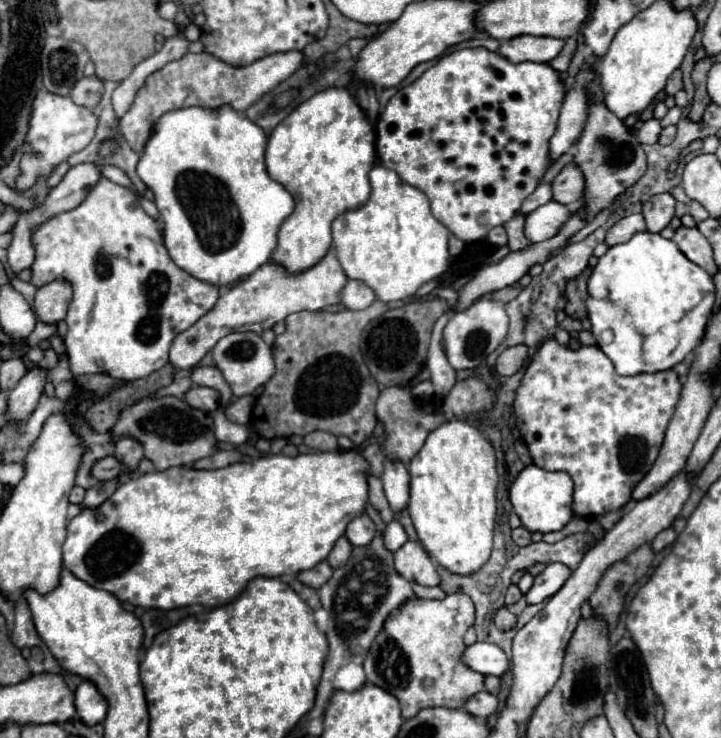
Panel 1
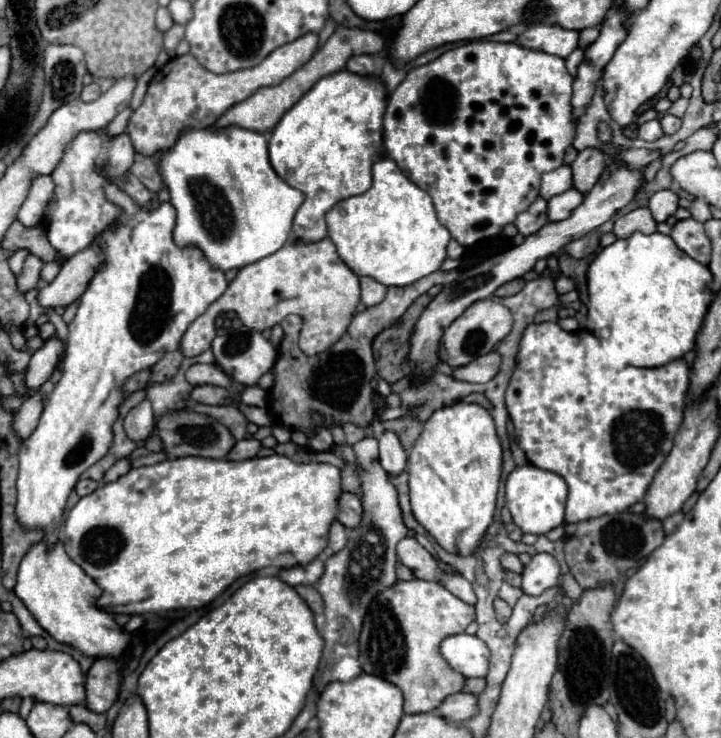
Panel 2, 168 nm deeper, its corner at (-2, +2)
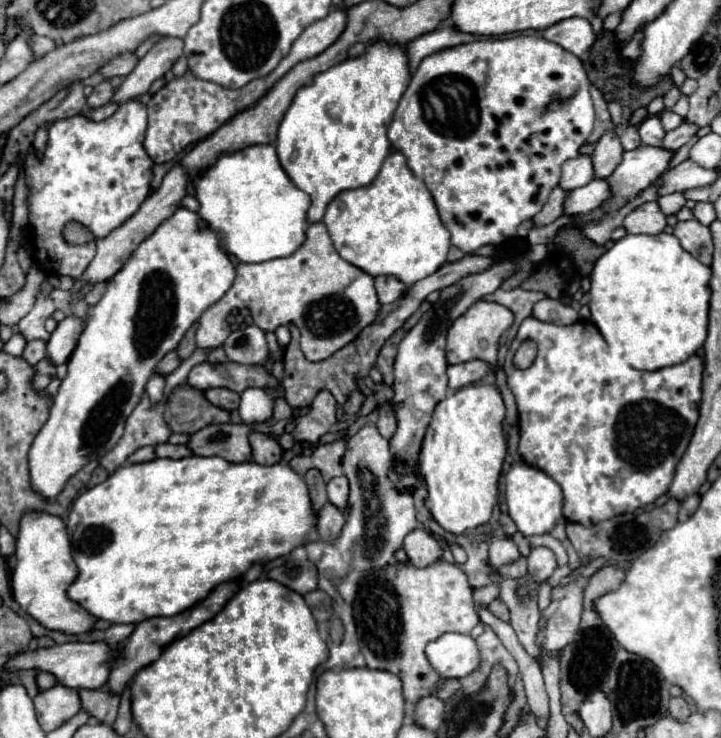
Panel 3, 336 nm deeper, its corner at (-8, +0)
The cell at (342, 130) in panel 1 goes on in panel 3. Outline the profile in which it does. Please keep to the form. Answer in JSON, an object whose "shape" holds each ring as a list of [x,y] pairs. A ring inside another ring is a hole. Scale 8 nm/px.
{"shape":[[[372,43],[370,47],[366,47],[366,53],[362,57],[346,59],[330,67],[328,71],[316,75],[310,87],[304,87],[296,93],[290,109],[280,123],[278,139],[274,145],[286,175],[294,181],[298,189],[306,191],[312,197],[312,205],[308,209],[308,223],[322,221],[328,203],[338,193],[368,187],[376,179],[384,159],[390,153],[390,141],[386,131],[392,121],[392,113],[396,111],[404,89],[408,87],[408,79],[410,73],[404,47]]]}

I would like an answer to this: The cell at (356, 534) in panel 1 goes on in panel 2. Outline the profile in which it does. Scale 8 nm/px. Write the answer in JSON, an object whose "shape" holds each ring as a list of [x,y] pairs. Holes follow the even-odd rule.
{"shape":[[[342,491],[338,497],[338,517],[336,517],[344,527],[352,529],[360,523],[362,519],[362,503],[354,493]]]}

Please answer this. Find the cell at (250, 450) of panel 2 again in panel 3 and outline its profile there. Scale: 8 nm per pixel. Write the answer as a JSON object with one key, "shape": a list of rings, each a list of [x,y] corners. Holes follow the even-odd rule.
{"shape":[[[252,431],[250,433],[250,445],[252,445],[252,461],[260,465],[274,465],[282,459],[282,449],[276,443],[274,437]]]}

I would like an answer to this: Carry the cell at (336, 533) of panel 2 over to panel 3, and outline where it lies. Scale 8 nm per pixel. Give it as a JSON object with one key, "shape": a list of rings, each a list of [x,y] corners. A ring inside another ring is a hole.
{"shape":[[[326,503],[326,505],[320,509],[320,517],[318,517],[318,525],[316,525],[318,537],[320,537],[322,541],[332,541],[332,539],[336,539],[336,537],[342,533],[344,523],[346,523],[346,517],[344,517],[332,503]]]}

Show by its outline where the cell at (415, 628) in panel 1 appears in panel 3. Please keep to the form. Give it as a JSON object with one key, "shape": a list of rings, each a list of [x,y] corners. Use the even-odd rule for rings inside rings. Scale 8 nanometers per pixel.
{"shape":[[[444,559],[426,569],[412,565],[372,569],[372,573],[366,575],[366,587],[364,581],[360,583],[354,617],[366,667],[398,675],[404,683],[404,699],[412,707],[416,707],[422,697],[436,695],[446,681],[428,663],[426,645],[450,631],[470,633],[472,627],[480,623],[466,573]]]}

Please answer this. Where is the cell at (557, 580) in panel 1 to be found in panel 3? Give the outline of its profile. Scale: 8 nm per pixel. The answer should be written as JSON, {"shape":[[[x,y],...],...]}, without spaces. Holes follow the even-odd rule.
{"shape":[[[532,547],[528,557],[528,577],[536,583],[544,583],[558,567],[556,555],[548,547]]]}

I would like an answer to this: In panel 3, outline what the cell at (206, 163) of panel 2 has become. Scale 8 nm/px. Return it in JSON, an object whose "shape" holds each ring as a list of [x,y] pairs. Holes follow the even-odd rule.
{"shape":[[[250,145],[242,151],[222,153],[214,165],[206,167],[198,177],[194,177],[194,197],[200,203],[198,217],[204,227],[216,231],[220,249],[240,263],[262,263],[278,257],[288,257],[304,243],[310,195],[292,185],[276,157],[274,145]]]}

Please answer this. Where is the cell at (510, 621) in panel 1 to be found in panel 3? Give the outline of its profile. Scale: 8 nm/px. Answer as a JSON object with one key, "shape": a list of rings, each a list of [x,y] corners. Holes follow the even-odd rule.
{"shape":[[[494,599],[494,601],[488,605],[488,609],[490,609],[498,619],[502,619],[502,621],[510,621],[510,611],[508,611],[508,607],[506,607],[500,599]]]}

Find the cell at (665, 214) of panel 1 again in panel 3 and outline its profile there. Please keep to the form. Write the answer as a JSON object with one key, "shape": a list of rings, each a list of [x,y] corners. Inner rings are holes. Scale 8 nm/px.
{"shape":[[[670,193],[670,195],[664,195],[658,199],[658,205],[666,217],[676,215],[684,207],[684,203],[686,203],[686,199],[682,193]]]}

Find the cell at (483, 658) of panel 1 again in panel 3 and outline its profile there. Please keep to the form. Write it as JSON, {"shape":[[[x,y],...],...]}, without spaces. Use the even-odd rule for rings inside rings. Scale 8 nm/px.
{"shape":[[[444,633],[426,649],[430,665],[442,677],[468,677],[480,665],[480,651],[470,635]]]}

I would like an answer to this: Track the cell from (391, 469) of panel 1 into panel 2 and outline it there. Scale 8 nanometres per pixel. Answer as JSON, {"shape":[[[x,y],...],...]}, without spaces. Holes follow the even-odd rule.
{"shape":[[[384,431],[378,439],[380,443],[380,463],[390,475],[398,475],[400,471],[406,469],[406,451],[392,431]]]}

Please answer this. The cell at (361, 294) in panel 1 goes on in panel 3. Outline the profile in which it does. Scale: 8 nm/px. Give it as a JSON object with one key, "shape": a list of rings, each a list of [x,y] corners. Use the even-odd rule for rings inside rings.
{"shape":[[[376,277],[374,287],[380,303],[396,303],[406,289],[406,285],[402,281],[396,281],[394,277]]]}

